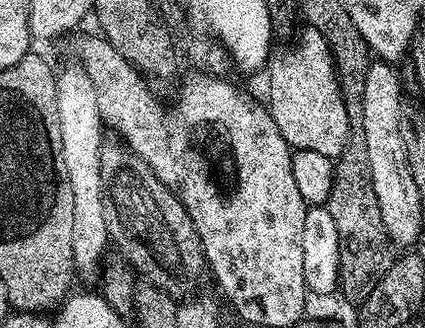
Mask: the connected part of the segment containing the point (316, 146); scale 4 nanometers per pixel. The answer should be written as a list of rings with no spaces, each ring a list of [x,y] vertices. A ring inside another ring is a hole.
[[[306,26],[298,29],[294,40],[292,48],[272,47],[267,57],[266,107],[273,122],[277,122],[281,138],[285,138],[292,149],[313,150],[316,154],[338,158],[351,138],[351,123],[349,114],[345,114],[329,42],[325,42],[321,30]]]

